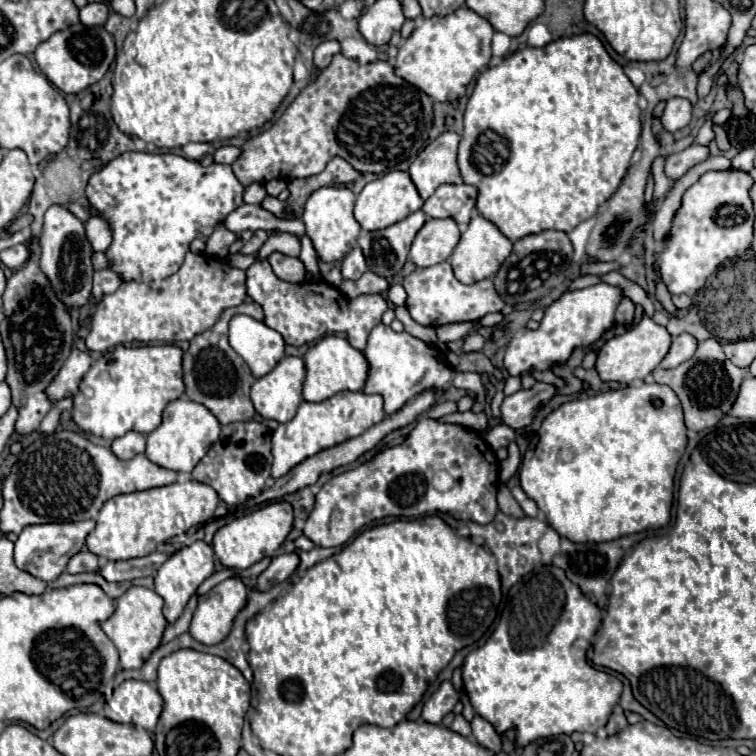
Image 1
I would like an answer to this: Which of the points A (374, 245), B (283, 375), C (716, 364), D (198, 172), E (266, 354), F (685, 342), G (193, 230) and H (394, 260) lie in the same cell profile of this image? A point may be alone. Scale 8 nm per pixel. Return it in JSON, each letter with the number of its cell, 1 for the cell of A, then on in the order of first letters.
{"A":1,"B":2,"C":3,"D":4,"E":5,"F":6,"G":4,"H":1}

